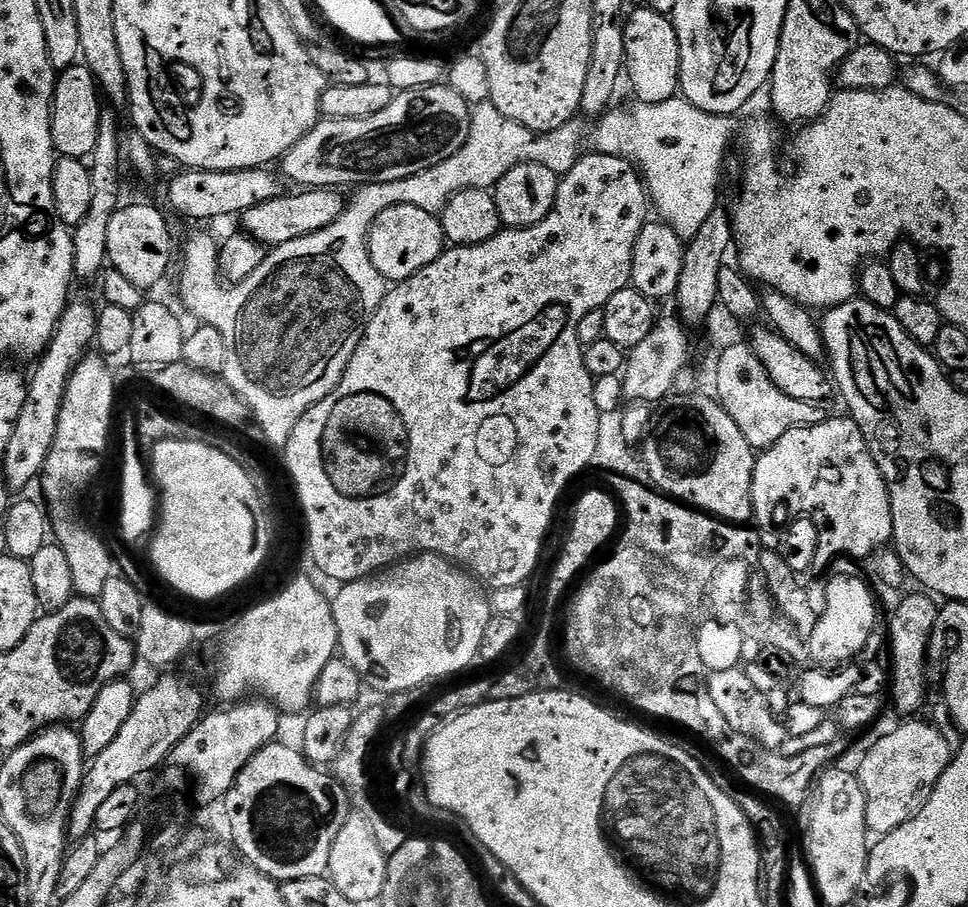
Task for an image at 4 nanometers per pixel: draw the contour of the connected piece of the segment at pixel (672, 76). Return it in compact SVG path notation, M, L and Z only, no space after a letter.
M647 6L634 8L627 13L624 21L626 54L623 71L627 83L628 80L632 83L632 92L639 103L661 104L675 100L680 92L680 47L676 28L663 12Z

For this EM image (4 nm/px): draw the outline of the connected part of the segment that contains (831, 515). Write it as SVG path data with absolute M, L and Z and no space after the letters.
M825 418L820 424L795 428L782 434L774 446L763 449L756 458L752 502L755 523L764 528L774 527L776 520L781 526L787 526L800 517L812 520L817 528L815 563L820 566L830 563L835 556L867 558L873 552L881 551L887 545L884 543L892 540L892 507L888 487L874 462L872 451L868 449L860 425L851 418Z

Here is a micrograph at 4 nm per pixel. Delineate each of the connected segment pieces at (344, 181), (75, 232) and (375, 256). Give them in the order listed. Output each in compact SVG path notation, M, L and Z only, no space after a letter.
M447 83L401 92L374 118L321 119L282 158L283 179L301 184L298 186L304 190L398 182L398 178L422 174L422 170L458 154L472 133L471 121L472 108Z
M112 110L101 111L98 122L98 142L94 142L94 150L90 157L90 210L86 218L71 229L74 242L74 262L72 271L75 279L95 281L108 264L106 237L110 231L110 218L122 207L120 200L120 160L122 164L122 138L116 126L117 113Z
M390 206L390 210L382 210L382 214L374 218L368 231L370 262L374 262L374 270L382 274L385 282L399 282L418 274L418 270L430 266L444 251L446 241L439 215L418 210L418 206Z

